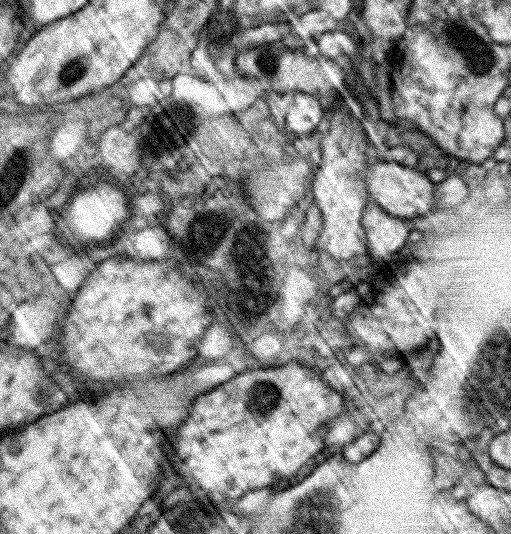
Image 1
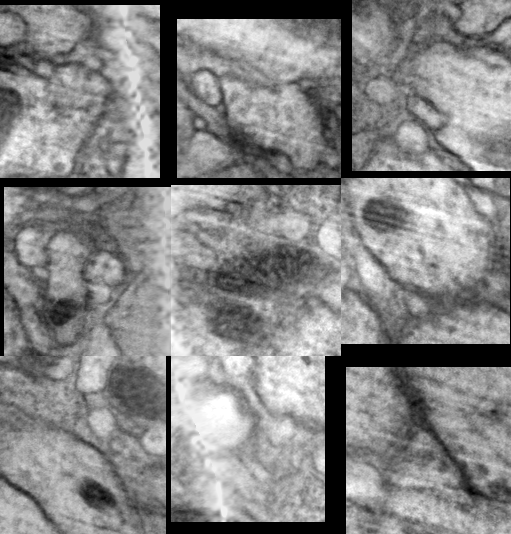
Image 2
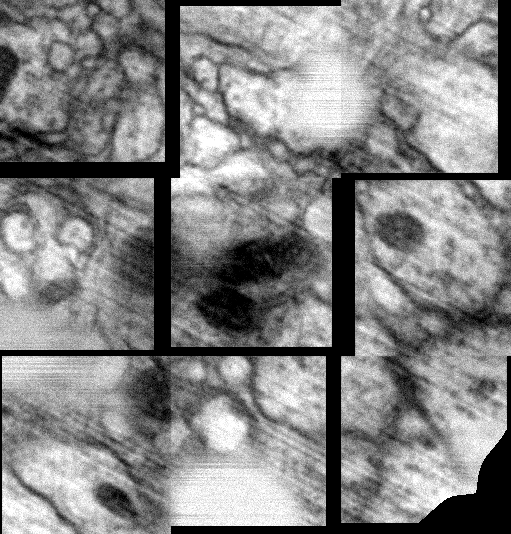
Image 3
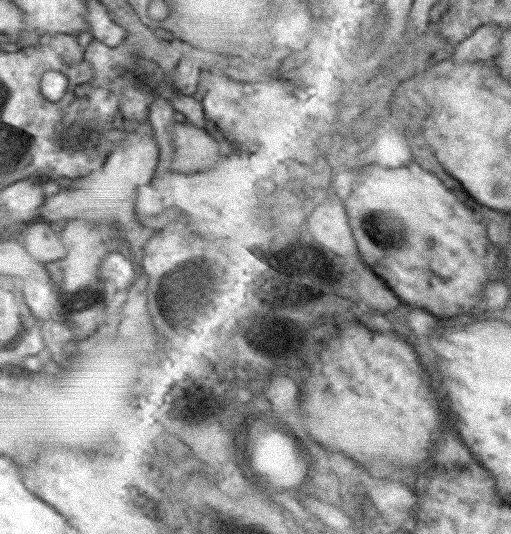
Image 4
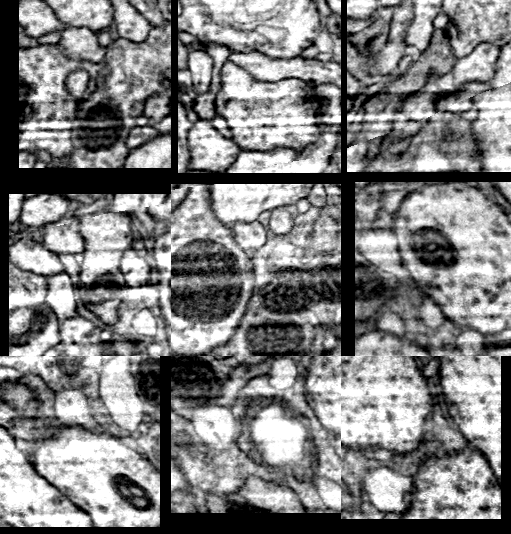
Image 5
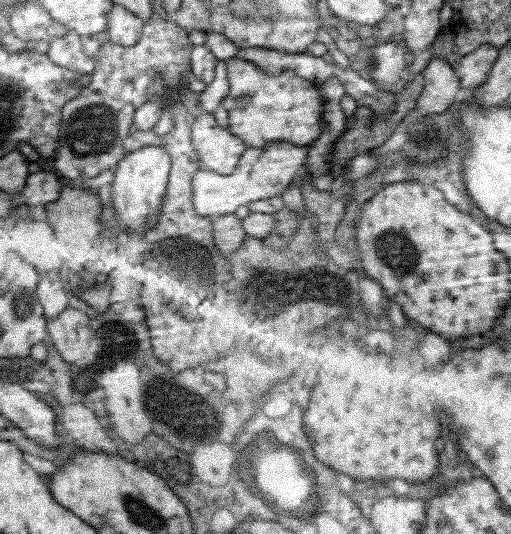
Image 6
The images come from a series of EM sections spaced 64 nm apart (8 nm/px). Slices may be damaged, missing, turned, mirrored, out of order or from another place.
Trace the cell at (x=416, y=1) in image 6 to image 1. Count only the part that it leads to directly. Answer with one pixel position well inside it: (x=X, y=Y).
(x=501, y=510)

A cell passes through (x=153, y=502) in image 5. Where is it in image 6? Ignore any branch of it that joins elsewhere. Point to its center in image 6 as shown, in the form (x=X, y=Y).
(x=129, y=506)

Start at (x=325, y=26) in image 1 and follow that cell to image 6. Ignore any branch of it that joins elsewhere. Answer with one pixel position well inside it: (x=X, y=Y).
(x=51, y=293)

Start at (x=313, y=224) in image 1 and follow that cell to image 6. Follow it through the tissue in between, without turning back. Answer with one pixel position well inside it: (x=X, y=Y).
(x=229, y=231)

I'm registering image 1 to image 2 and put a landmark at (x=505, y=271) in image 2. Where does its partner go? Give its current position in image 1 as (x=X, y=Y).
(x=182, y=510)

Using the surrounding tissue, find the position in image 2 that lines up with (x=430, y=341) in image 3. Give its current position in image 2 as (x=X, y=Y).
(x=421, y=328)

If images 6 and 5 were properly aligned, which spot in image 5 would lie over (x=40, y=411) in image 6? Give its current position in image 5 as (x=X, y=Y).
(x=37, y=396)

